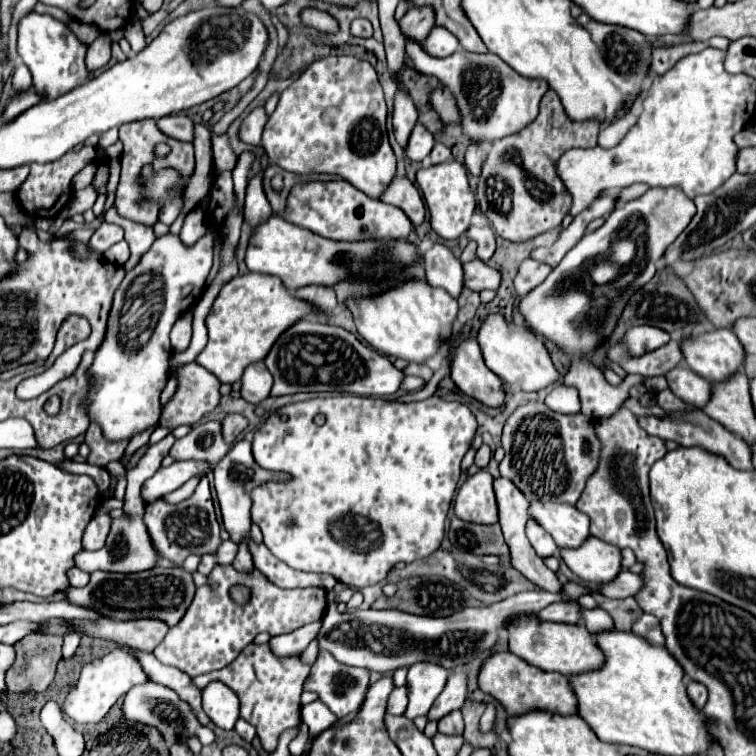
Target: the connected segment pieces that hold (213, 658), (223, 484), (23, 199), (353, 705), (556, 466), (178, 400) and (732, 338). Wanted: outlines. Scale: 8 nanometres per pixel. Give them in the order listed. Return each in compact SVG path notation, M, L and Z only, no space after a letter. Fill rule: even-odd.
M218 564L210 572L206 586L196 590L196 596L180 622L172 626L162 644L156 646L154 654L164 664L172 664L190 676L200 676L228 666L260 632L276 636L322 620L326 606L328 598L324 588L278 588L258 568L252 568L252 572L238 572L232 564ZM232 584L250 586L252 598L248 606L238 608L232 604L228 596Z
M238 440L228 454L216 464L214 468L214 482L216 482L216 494L220 500L220 508L222 508L222 524L224 528L230 532L234 542L240 542L244 536L250 536L250 500L248 500L248 492L262 482L268 480L276 480L276 474L262 470L254 460L252 460L252 450L250 450L250 442L248 440Z
M82 146L78 152L68 152L68 156L62 156L60 160L54 160L52 164L32 164L30 168L30 176L26 178L26 182L22 184L22 188L18 190L18 200L20 204L34 216L42 216L48 214L48 210L56 204L56 212L64 206L64 202L70 198L72 194L72 178L88 164L96 158L96 148L92 146Z
M320 652L316 662L312 664L310 676L304 682L304 690L316 692L318 698L338 716L338 718L346 718L350 714L356 714L362 706L362 698L366 696L366 690L370 686L370 672L366 668L356 668L356 666L348 666L338 662L332 654L328 652Z
M526 402L514 410L508 418L504 432L502 432L502 448L506 452L504 460L500 462L500 474L512 480L520 492L532 500L544 502L560 502L560 504L576 504L580 498L586 478L596 470L598 460L598 440L594 434L594 424L582 412L578 414L558 414L548 410L544 402Z
M190 362L190 364L182 364L178 368L174 368L174 378L178 382L174 396L164 404L162 414L160 414L160 422L158 426L162 428L170 428L174 430L180 424L196 424L200 422L200 418L212 410L216 410L216 406L220 404L220 386L222 382L204 366Z
M714 330L682 342L690 370L708 382L720 384L744 370L744 346L732 330Z

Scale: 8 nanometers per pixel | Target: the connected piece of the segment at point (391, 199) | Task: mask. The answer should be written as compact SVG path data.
M394 178L388 186L388 192L384 192L384 198L380 200L402 208L414 226L420 226L426 220L426 206L422 202L422 196L408 178Z

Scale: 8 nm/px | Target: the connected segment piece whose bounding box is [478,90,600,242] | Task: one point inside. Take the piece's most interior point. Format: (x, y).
(520, 193)

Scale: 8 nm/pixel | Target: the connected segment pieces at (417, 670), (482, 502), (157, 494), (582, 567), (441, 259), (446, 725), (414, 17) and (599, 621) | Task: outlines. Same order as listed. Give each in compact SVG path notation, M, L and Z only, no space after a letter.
M416 662L408 668L408 708L404 712L406 718L414 720L418 716L426 716L438 694L442 692L448 678L448 670L434 662Z
M486 470L468 476L454 500L456 516L460 520L476 522L476 524L496 524L498 504L492 484L494 484L494 476L488 474Z
M188 460L188 462L174 462L168 468L160 468L152 478L148 478L142 486L142 498L144 502L152 502L162 498L168 492L174 492L176 488L180 488L188 478L192 478L194 474L208 474L208 464L206 462L196 462L196 460Z
M592 538L576 550L560 550L568 568L582 580L594 584L612 582L622 572L622 552L604 540Z
M434 244L422 256L428 284L444 288L452 298L458 298L464 290L464 270L460 260L444 244Z
M454 710L450 714L446 714L440 722L438 722L438 730L444 734L462 734L464 732L464 720L462 720L462 712Z
M430 4L420 8L410 8L406 16L400 20L400 30L404 38L424 40L428 32L434 28L434 18L436 18L436 12Z
M600 606L598 608L580 608L580 612L582 612L584 626L592 636L598 636L600 632L614 630L614 620L604 608L600 608Z

